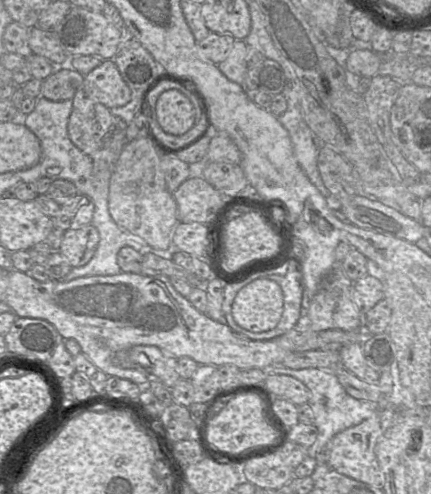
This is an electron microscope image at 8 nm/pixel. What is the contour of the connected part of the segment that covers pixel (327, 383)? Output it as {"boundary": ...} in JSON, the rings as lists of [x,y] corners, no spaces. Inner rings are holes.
{"boundary":[[[281,364],[268,366],[263,369],[264,372],[265,370],[289,373],[287,376],[299,380],[310,390],[308,405],[312,408],[314,413],[315,419],[313,425],[318,430],[318,437],[313,446],[308,449],[310,449],[310,454],[316,457],[317,463],[323,461],[324,447],[334,436],[370,418],[378,409],[377,406],[371,402],[360,401],[348,395],[337,377],[327,370],[314,368],[289,369]]]}

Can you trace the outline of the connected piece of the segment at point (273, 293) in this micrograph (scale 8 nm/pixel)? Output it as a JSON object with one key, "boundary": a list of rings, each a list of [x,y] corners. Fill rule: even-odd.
{"boundary":[[[267,278],[255,279],[242,287],[230,304],[230,316],[239,327],[254,333],[274,329],[283,313],[283,291]]]}

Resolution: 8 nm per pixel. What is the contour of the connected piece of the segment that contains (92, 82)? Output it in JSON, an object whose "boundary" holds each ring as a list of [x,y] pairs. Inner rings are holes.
{"boundary":[[[104,60],[84,75],[85,94],[107,108],[121,107],[130,102],[132,92],[112,60]]]}

